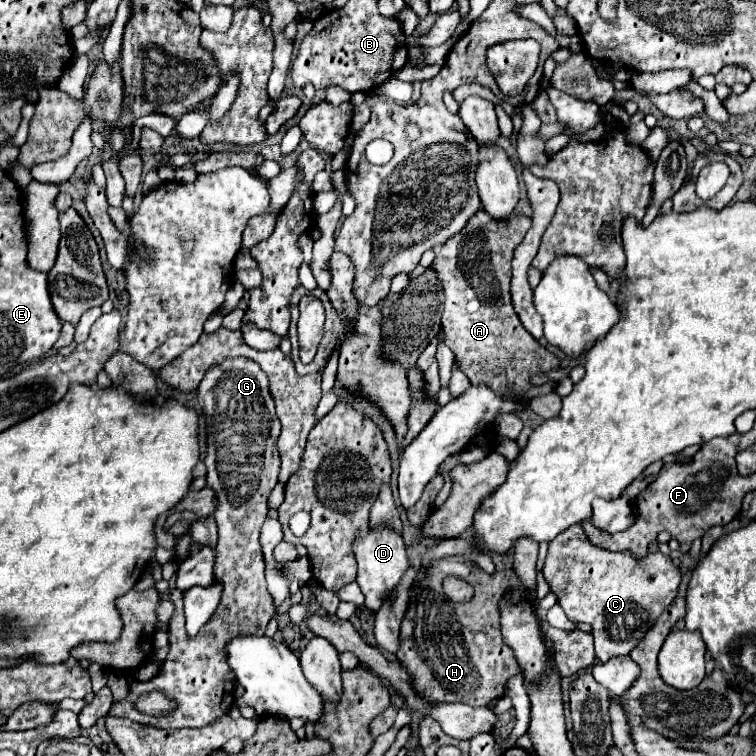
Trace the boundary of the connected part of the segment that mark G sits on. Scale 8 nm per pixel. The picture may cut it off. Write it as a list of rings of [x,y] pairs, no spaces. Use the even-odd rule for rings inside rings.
[[[228,358],[224,364],[212,366],[206,374],[204,380],[198,386],[198,398],[206,416],[208,424],[208,452],[206,452],[206,470],[208,470],[208,486],[216,492],[218,506],[214,512],[214,518],[218,522],[218,558],[216,558],[216,582],[222,588],[222,598],[208,620],[204,628],[194,638],[186,636],[184,628],[184,614],[182,614],[182,592],[172,588],[170,590],[170,600],[176,606],[176,612],[172,616],[172,622],[168,626],[170,632],[170,652],[156,678],[146,682],[136,682],[132,690],[128,692],[128,698],[112,705],[108,715],[118,716],[153,727],[164,729],[178,729],[188,726],[188,728],[204,728],[208,724],[214,724],[222,716],[226,716],[234,704],[234,684],[236,676],[226,664],[226,652],[224,652],[224,642],[236,634],[258,634],[262,636],[266,632],[266,624],[270,616],[274,614],[272,606],[272,596],[266,590],[266,578],[264,578],[264,558],[262,558],[262,548],[258,542],[260,528],[264,524],[264,518],[268,514],[268,496],[278,484],[278,472],[280,472],[280,454],[278,454],[278,436],[280,436],[280,420],[274,410],[274,400],[268,388],[268,376],[260,370],[260,366],[254,360],[248,358]],[[150,692],[162,692],[168,698],[176,702],[176,708],[165,716],[149,716],[137,711],[135,704],[137,699]]]

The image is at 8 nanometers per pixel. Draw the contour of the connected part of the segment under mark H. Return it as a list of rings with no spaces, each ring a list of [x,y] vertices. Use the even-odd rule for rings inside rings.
[[[450,558],[436,560],[428,576],[412,588],[410,608],[400,628],[398,660],[412,676],[414,690],[432,702],[466,702],[470,706],[488,706],[490,700],[500,698],[506,690],[506,680],[520,674],[518,662],[510,646],[500,636],[498,602],[504,590],[512,588],[514,600],[518,600],[520,582],[514,572],[486,574],[478,566],[456,560],[460,574],[450,568]],[[446,576],[458,576],[474,588],[470,602],[454,602],[446,598],[442,580]]]

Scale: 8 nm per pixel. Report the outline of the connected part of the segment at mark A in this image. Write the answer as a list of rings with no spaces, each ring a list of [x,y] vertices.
[[[480,210],[456,236],[438,248],[432,264],[446,296],[442,312],[444,344],[454,352],[458,370],[462,370],[472,384],[488,384],[500,398],[524,406],[528,406],[524,392],[534,388],[530,378],[560,368],[560,360],[528,334],[512,308],[510,262],[528,228],[528,216],[516,214],[508,224],[500,224]]]

